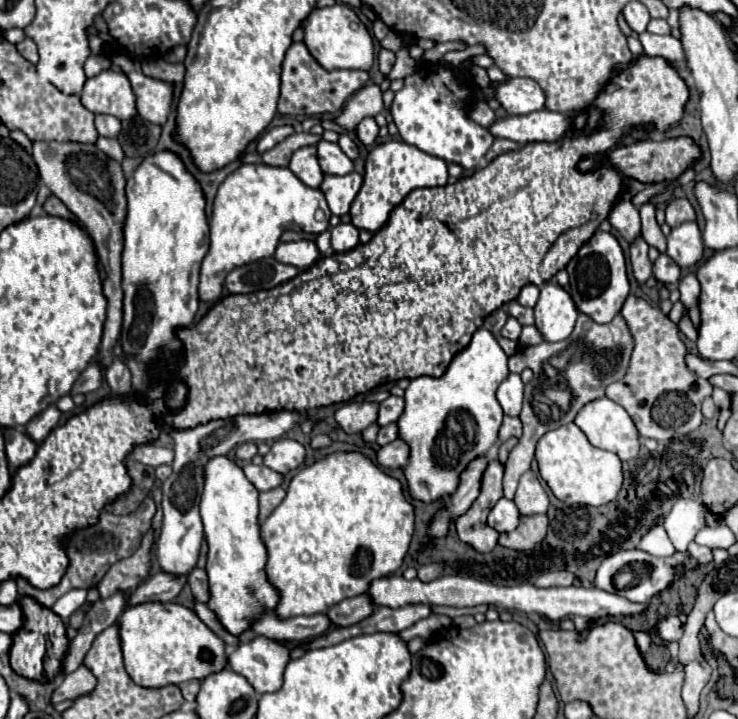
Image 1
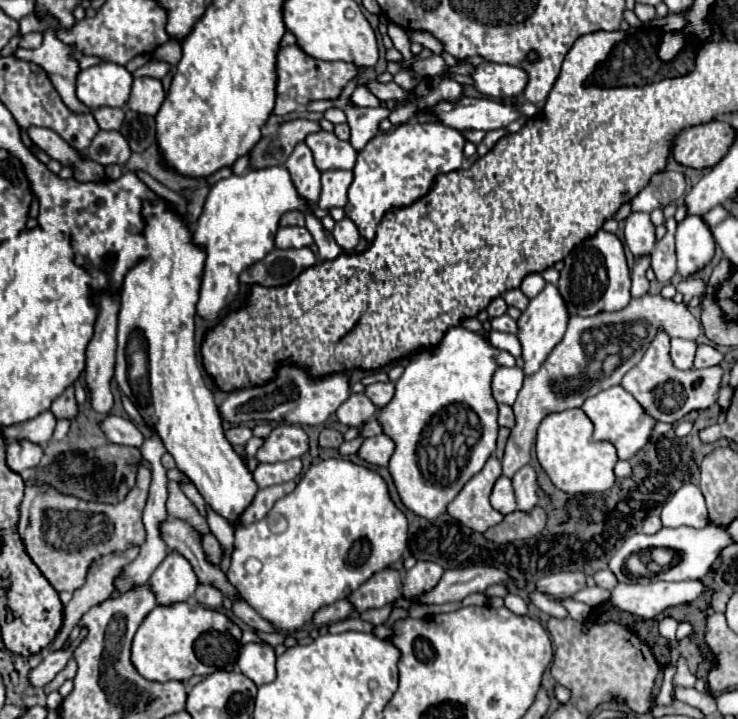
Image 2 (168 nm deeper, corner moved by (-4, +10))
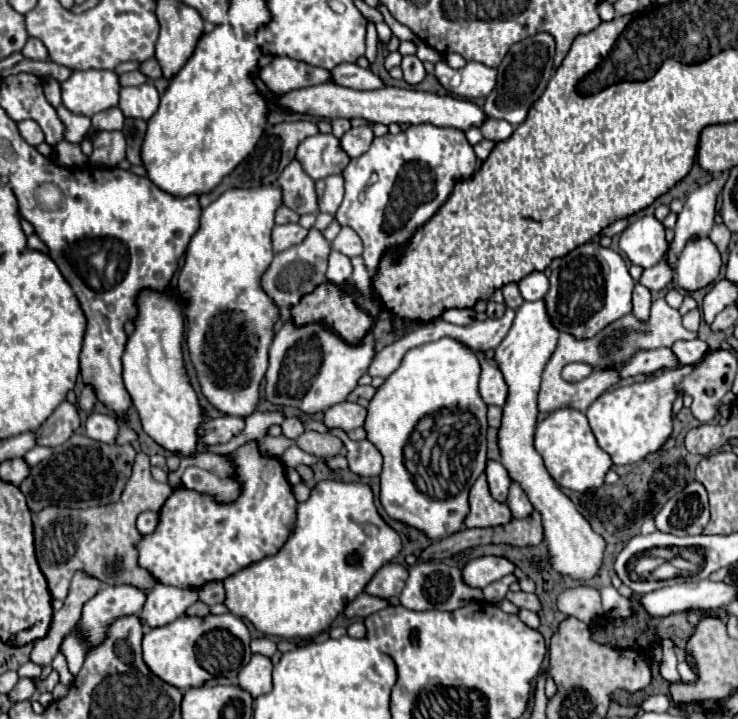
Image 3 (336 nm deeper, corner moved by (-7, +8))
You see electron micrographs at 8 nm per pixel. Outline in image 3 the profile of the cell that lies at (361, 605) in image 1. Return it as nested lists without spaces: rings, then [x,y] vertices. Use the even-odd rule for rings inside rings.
[[[386,563],[368,583],[366,593],[372,597],[380,597],[380,599],[390,599],[392,595],[400,595],[400,591],[404,589],[404,583],[408,579],[408,571],[406,567],[398,565],[398,563]]]

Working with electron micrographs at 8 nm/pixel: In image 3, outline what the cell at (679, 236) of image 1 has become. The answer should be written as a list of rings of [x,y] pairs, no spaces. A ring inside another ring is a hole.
[[[708,237],[688,241],[676,263],[674,283],[686,291],[696,291],[712,283],[720,273],[720,251]]]

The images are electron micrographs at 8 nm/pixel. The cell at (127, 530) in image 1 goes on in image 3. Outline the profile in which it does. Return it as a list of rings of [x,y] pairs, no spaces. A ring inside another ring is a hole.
[[[138,453],[136,463],[132,467],[132,477],[120,497],[118,503],[110,503],[108,507],[90,507],[90,509],[70,509],[48,505],[42,511],[32,515],[34,521],[34,545],[38,553],[38,565],[46,575],[48,589],[54,599],[66,599],[70,591],[70,581],[78,569],[96,575],[104,585],[116,583],[132,583],[144,591],[156,583],[156,579],[138,565],[138,543],[142,541],[142,533],[136,529],[136,517],[144,511],[160,511],[168,497],[172,495],[172,487],[166,483],[158,483],[150,473],[148,455]]]

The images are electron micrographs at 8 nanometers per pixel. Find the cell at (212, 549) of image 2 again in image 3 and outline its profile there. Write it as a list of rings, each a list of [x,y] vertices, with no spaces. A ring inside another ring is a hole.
[[[246,443],[232,453],[236,461],[236,477],[242,483],[240,499],[232,505],[220,505],[214,499],[200,495],[190,489],[174,489],[168,503],[160,511],[160,523],[152,535],[146,535],[140,541],[138,565],[146,567],[154,579],[176,585],[176,587],[200,587],[208,581],[222,581],[228,575],[244,569],[248,563],[262,559],[264,555],[276,553],[286,541],[290,527],[296,519],[296,499],[290,491],[290,483],[284,479],[284,465],[276,463],[276,457],[258,455],[254,443]]]

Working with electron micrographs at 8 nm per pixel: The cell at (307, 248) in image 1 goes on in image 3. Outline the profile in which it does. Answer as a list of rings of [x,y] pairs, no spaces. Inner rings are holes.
[[[288,223],[288,225],[276,225],[272,229],[272,247],[274,253],[286,251],[294,245],[300,245],[308,235],[308,229],[304,229],[300,223]]]

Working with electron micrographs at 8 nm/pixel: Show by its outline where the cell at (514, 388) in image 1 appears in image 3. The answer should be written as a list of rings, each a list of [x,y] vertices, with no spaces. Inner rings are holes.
[[[484,361],[480,375],[480,395],[488,405],[504,405],[508,399],[508,385],[496,363]]]

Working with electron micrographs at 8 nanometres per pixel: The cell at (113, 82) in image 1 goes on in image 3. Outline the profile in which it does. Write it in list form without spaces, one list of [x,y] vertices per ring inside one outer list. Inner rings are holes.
[[[74,71],[62,83],[62,103],[80,115],[92,117],[104,109],[116,107],[120,99],[120,81],[114,71]]]

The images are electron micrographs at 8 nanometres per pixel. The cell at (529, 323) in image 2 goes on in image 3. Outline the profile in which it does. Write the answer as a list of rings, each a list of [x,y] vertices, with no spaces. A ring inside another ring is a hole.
[[[544,299],[526,301],[516,311],[516,319],[512,323],[510,333],[496,347],[494,353],[494,361],[498,363],[508,383],[508,403],[504,405],[504,419],[498,431],[498,445],[502,465],[508,469],[512,481],[518,481],[522,485],[534,509],[542,515],[544,539],[552,555],[552,567],[558,573],[570,575],[574,579],[590,579],[600,569],[606,543],[600,535],[592,531],[590,523],[576,511],[574,503],[556,487],[554,479],[548,475],[544,467],[540,453],[534,447],[534,427],[538,421],[536,397],[540,391],[540,375],[544,371],[544,365],[556,351],[558,337],[560,331],[552,325]]]

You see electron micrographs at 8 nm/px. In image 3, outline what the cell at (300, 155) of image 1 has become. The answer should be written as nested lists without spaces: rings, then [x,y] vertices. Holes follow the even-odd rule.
[[[292,159],[290,165],[282,171],[278,185],[282,187],[284,205],[288,205],[300,215],[318,213],[318,197],[314,189],[314,179],[308,177],[308,173],[302,169],[302,165],[296,159]]]

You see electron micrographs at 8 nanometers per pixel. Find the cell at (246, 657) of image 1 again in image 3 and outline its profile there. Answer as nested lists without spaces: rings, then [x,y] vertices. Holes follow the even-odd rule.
[[[252,655],[252,659],[238,673],[238,685],[252,697],[260,697],[272,689],[272,661],[266,655]]]

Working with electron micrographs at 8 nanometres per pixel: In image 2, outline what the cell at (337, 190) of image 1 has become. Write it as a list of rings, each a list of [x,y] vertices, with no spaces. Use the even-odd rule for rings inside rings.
[[[325,171],[321,173],[321,197],[319,207],[321,209],[333,209],[333,207],[345,207],[347,203],[347,189],[353,181],[351,171]]]

